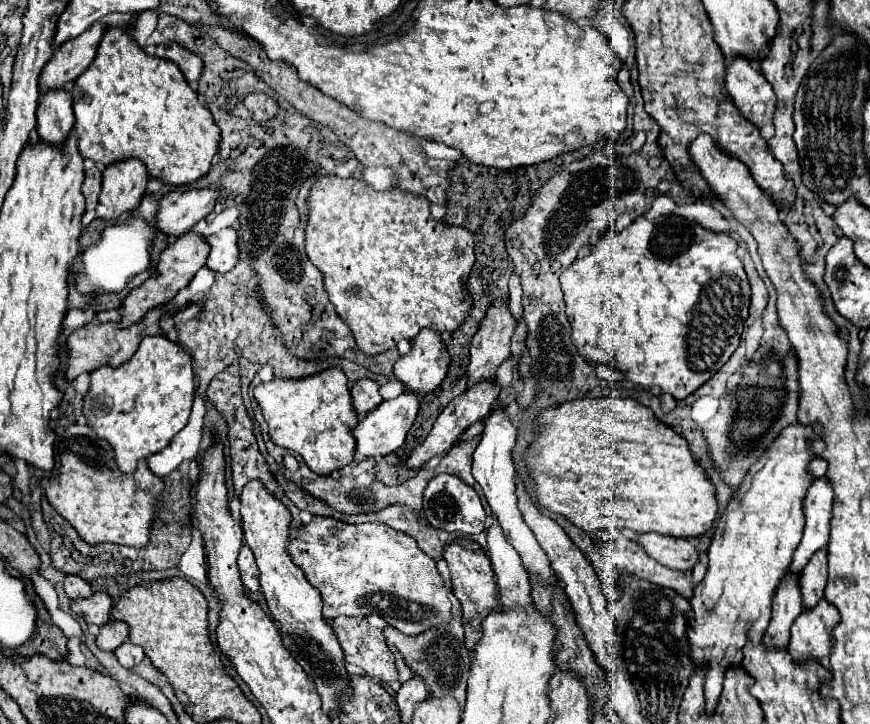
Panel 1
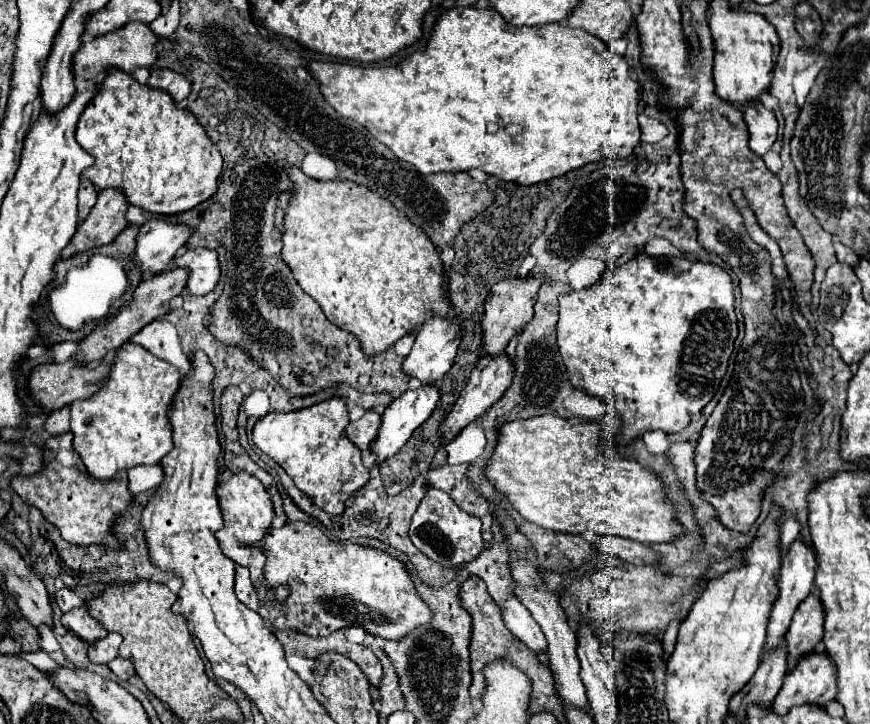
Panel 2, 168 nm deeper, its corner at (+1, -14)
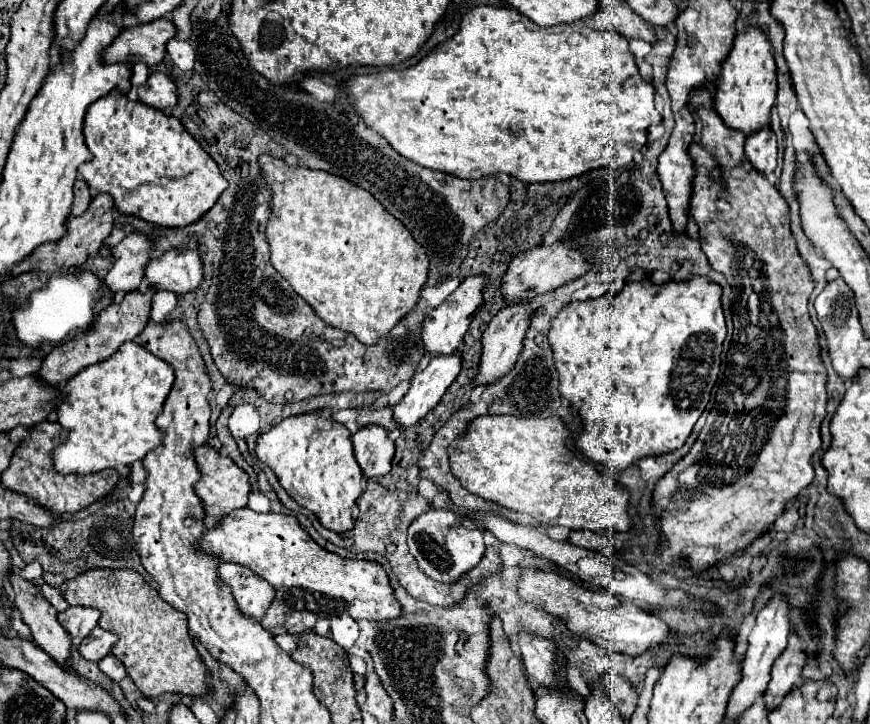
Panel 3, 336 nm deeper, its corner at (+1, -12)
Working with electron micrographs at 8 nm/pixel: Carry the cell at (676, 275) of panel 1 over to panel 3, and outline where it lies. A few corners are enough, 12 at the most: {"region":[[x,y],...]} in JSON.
{"region":[[629,281],[547,339],[575,447],[673,453],[721,365],[721,287]]}

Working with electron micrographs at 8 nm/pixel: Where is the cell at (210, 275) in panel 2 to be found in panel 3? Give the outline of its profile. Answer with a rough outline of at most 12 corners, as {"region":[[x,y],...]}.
{"region":[[173,249],[147,263],[153,289],[189,293],[203,283],[191,249]]}

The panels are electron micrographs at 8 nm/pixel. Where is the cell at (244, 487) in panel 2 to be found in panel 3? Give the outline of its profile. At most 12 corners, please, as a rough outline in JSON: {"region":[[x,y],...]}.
{"region":[[207,443],[195,449],[205,527],[247,505],[249,477]]}

